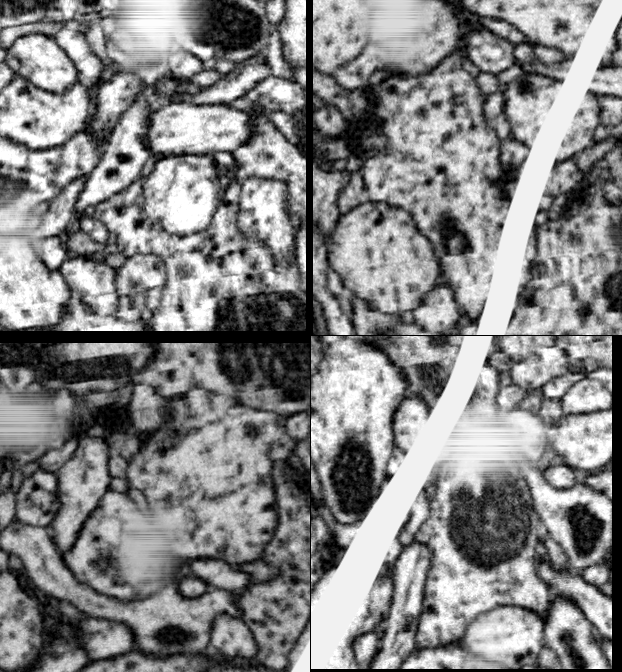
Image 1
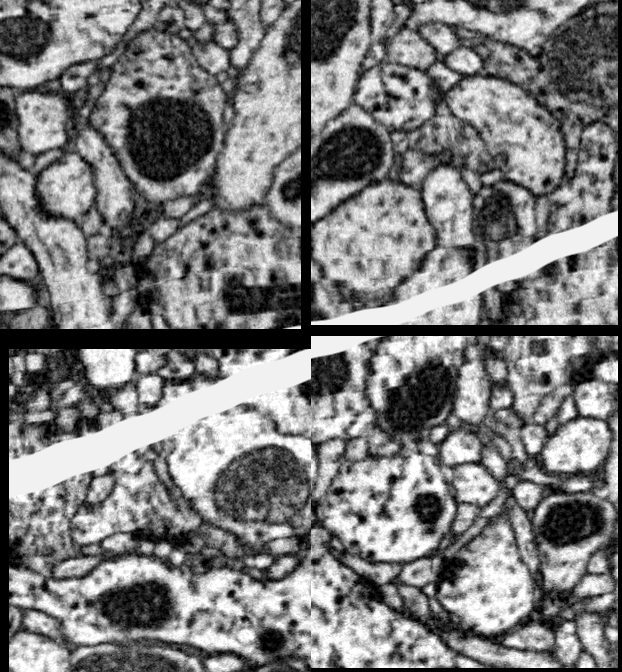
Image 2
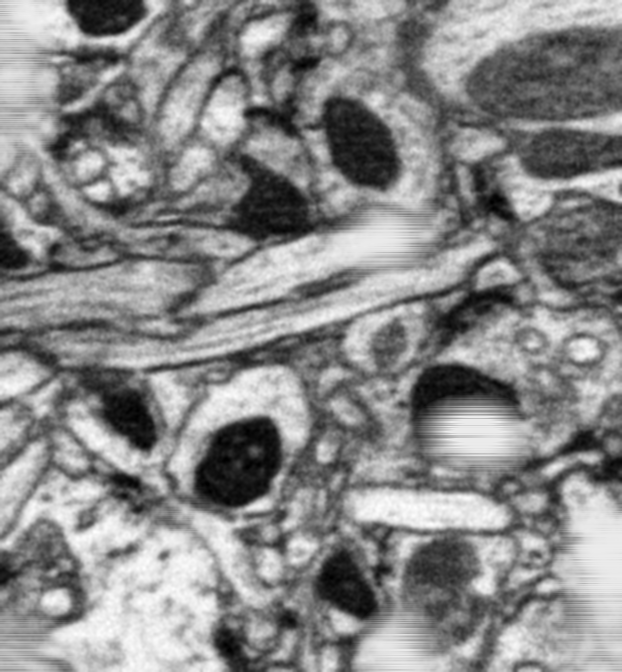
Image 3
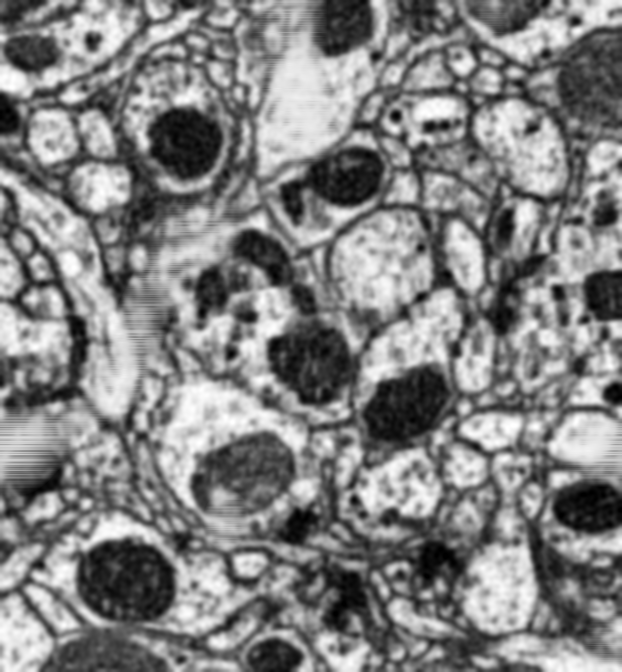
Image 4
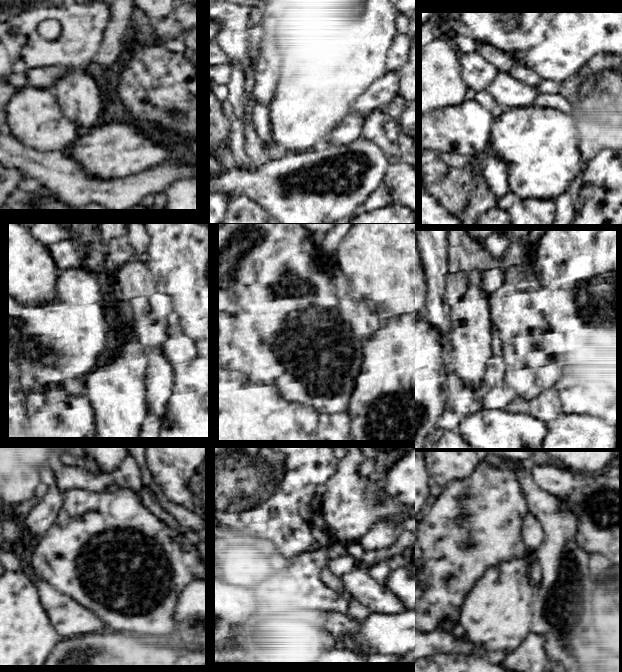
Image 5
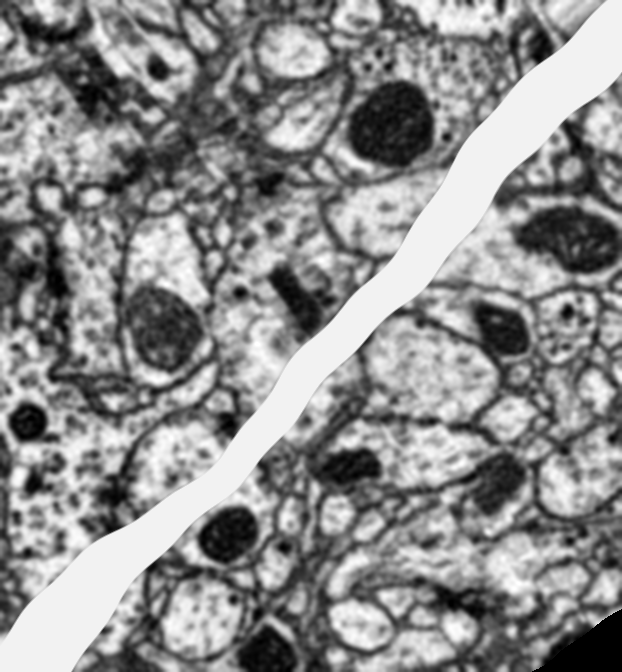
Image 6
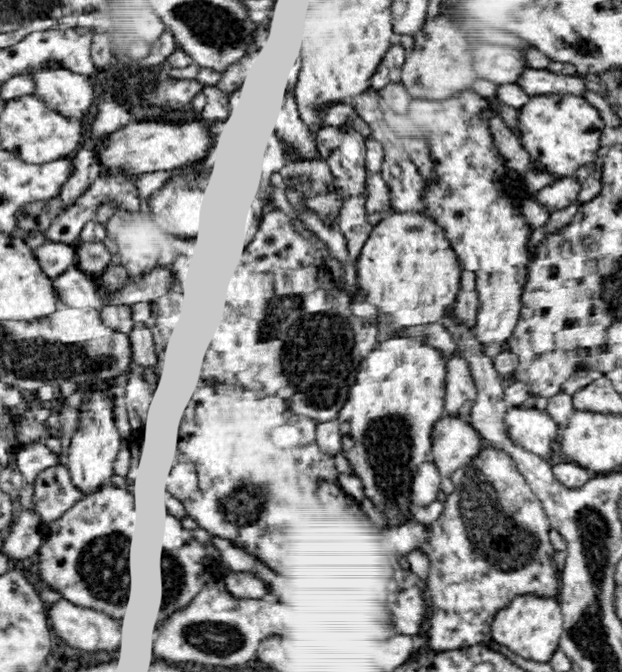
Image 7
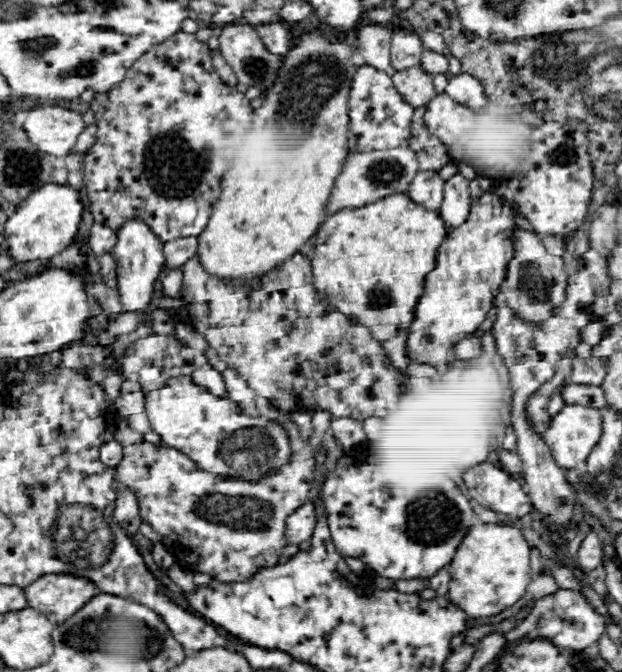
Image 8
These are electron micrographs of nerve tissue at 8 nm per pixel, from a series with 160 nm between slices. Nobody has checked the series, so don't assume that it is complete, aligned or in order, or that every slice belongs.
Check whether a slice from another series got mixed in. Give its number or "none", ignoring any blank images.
3

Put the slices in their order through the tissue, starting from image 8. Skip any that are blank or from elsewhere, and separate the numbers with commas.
8, 6, 2, 4, 5, 7, 1

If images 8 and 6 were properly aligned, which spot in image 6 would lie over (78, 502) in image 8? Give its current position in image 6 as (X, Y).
(37, 200)

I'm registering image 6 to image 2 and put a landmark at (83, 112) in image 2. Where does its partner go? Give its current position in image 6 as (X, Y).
(384, 41)

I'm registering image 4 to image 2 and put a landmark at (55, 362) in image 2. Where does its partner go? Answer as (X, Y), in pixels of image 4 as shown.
(51, 361)

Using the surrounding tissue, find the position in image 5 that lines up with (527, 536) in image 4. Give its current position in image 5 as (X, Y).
(523, 540)

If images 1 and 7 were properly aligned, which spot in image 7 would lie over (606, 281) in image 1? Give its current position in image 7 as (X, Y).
(610, 281)

